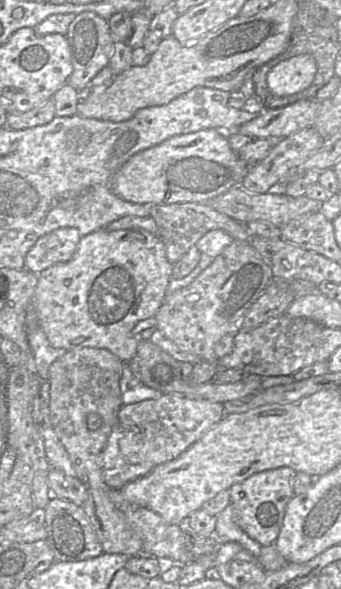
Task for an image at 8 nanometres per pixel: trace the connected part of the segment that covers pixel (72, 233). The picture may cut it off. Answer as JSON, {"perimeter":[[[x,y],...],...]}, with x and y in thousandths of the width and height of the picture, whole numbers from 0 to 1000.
{"perimeter":[[[217,385],[167,387],[120,401],[79,428],[73,455],[111,465],[158,448],[202,441],[235,404],[232,390]]]}

